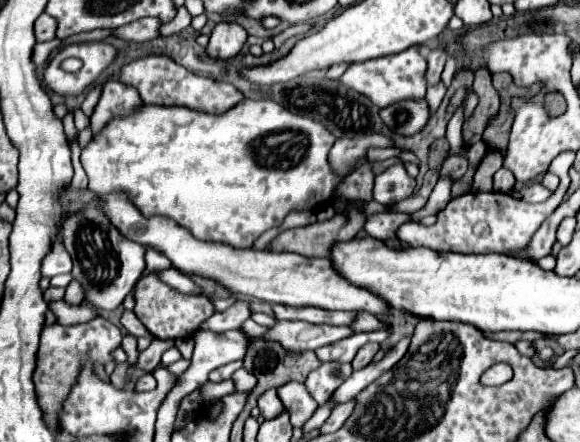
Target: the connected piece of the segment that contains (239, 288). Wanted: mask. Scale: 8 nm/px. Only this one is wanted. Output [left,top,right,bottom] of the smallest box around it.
[102,196,390,318]

